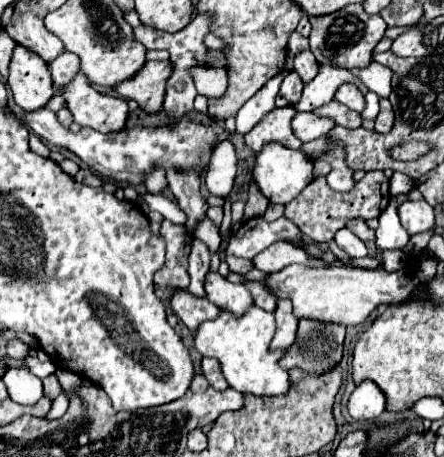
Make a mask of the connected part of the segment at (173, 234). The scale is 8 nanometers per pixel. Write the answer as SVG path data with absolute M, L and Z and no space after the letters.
M163 221L161 233L167 243L167 259L165 265L155 273L155 285L169 289L169 287L189 287L189 273L187 273L187 257L191 251L191 239L183 225Z

